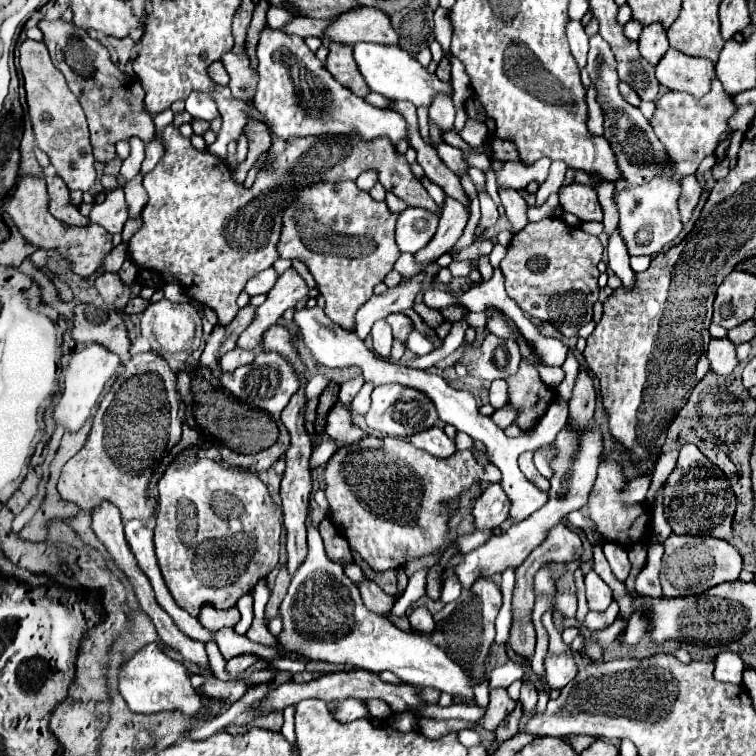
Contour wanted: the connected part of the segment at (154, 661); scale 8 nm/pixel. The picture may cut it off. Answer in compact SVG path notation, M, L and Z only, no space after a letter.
M156 643L140 649L132 659L128 659L120 669L120 693L128 707L136 713L158 713L158 711L180 711L192 715L200 709L200 697L190 685L190 673L182 661L168 657Z

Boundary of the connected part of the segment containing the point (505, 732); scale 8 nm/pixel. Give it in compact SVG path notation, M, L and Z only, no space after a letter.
M516 701L516 709L498 725L498 729L496 729L496 743L488 749L488 753L492 753L504 739L510 739L510 737L514 737L518 733L520 719L522 719L522 705L520 705L520 701Z

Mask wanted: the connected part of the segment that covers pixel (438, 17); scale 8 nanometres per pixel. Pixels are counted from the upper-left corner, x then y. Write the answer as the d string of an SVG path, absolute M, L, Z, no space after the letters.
M438 7L434 13L434 37L440 41L442 49L446 55L450 55L450 37L452 37L452 27L448 19L448 9Z

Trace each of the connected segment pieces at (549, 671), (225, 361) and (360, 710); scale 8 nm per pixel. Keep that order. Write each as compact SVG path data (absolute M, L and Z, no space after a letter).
M548 653L544 667L546 667L546 681L548 681L550 689L562 689L578 671L574 661L568 655L556 657L556 655Z
M236 347L234 351L230 351L230 353L226 353L224 357L220 357L220 369L224 369L224 371L234 371L236 367L240 367L240 365L248 365L248 363L252 363L256 359L256 351L246 351L246 349L240 349L240 347Z
M344 699L338 703L338 709L336 709L336 721L340 723L350 723L350 721L356 721L356 719L362 719L362 717L368 717L368 709L364 705L364 701L358 701L358 699Z

